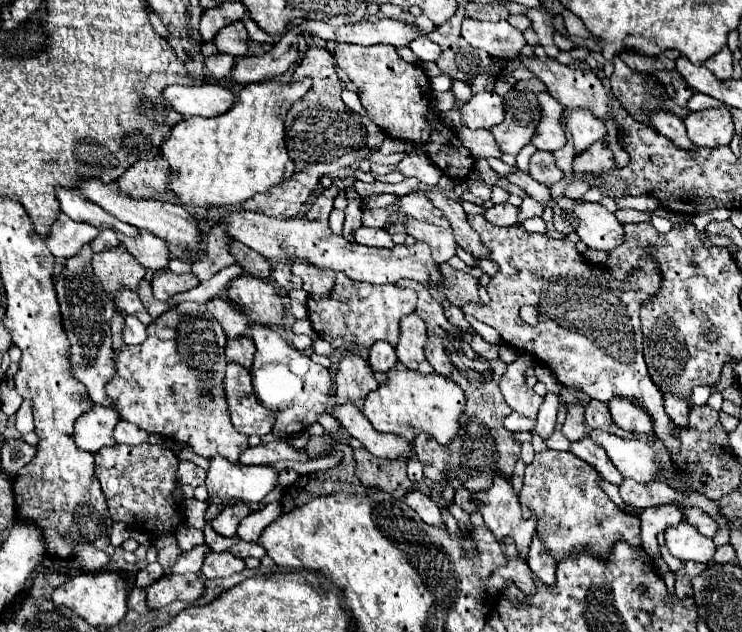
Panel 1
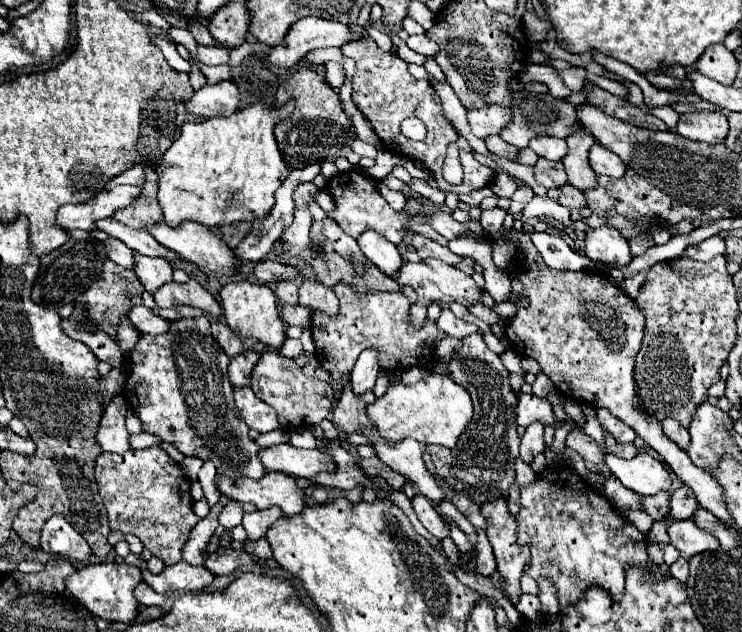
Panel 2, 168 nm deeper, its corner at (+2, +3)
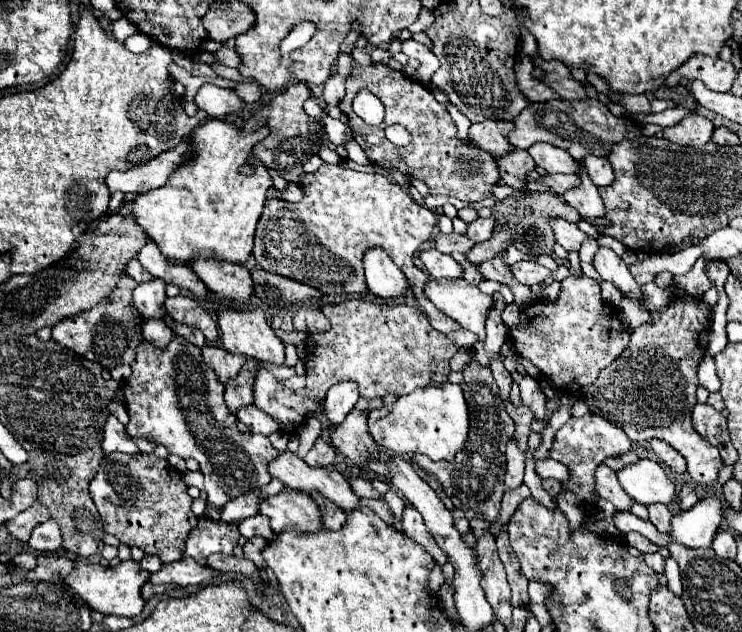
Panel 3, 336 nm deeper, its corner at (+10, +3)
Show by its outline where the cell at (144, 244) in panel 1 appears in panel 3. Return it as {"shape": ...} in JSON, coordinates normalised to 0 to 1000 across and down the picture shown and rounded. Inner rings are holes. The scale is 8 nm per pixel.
{"shape":[[[208,441],[199,448],[189,448],[181,457],[181,486],[197,505],[221,505],[221,473],[224,473],[224,448],[218,441]]]}

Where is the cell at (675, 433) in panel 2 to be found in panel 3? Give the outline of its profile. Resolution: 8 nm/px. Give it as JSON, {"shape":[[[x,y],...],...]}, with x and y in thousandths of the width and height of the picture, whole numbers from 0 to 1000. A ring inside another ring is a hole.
{"shape":[[[879,695],[879,698],[876,698],[876,707],[879,707],[879,714],[889,723],[889,729],[898,733],[908,748],[922,748],[922,745],[925,745],[922,723],[919,723],[911,710],[900,707],[900,704],[898,704],[895,698],[889,698],[889,695]]]}

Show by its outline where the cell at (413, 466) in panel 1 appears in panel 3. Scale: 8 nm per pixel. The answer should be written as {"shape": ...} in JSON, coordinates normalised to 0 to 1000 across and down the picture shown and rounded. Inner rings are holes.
{"shape":[[[526,774],[526,777],[520,777],[515,786],[518,786],[518,793],[526,799],[528,815],[531,815],[534,821],[540,821],[544,802],[547,802],[544,790],[539,790],[539,786],[534,783],[534,777],[528,777],[528,774]]]}

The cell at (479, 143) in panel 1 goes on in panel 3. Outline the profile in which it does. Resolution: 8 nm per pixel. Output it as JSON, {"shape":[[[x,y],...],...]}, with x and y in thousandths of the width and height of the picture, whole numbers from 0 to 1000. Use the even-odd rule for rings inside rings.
{"shape":[[[695,236],[690,239],[690,245],[679,245],[679,252],[671,252],[671,255],[674,255],[674,277],[679,290],[693,299],[709,302],[712,277],[722,267],[722,258],[712,245],[712,239]]]}

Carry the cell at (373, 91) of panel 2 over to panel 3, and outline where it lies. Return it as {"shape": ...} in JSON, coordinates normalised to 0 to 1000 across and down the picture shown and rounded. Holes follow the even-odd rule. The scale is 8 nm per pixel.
{"shape":[[[477,100],[477,112],[466,125],[466,153],[456,169],[469,185],[466,198],[472,201],[477,223],[491,236],[501,261],[518,271],[536,267],[544,277],[571,286],[580,299],[580,309],[604,309],[625,321],[642,321],[660,312],[663,296],[674,286],[674,267],[668,252],[639,226],[623,226],[615,217],[615,198],[609,195],[604,176],[585,157],[582,144],[577,144],[577,138],[553,125],[542,112],[531,112],[515,100],[496,106],[485,106]],[[482,141],[499,141],[520,169],[518,191],[509,201],[493,198],[474,176],[474,157]],[[523,198],[542,198],[555,214],[555,223],[544,233],[528,229],[518,217],[518,204]]]}

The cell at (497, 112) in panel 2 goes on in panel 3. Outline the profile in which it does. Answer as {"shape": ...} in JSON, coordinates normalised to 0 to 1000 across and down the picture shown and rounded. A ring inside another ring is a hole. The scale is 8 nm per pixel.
{"shape":[[[650,191],[650,195],[639,195],[633,201],[633,223],[647,229],[647,236],[663,242],[663,245],[685,245],[693,239],[693,229],[687,229],[685,223],[685,210],[693,204],[693,195],[679,195],[679,191]]]}

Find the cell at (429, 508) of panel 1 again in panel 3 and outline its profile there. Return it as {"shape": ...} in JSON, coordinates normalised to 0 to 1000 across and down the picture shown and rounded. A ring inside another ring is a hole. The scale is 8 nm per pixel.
{"shape":[[[547,799],[547,805],[544,805],[539,843],[544,843],[547,850],[553,850],[563,862],[569,862],[590,894],[601,891],[601,878],[593,872],[593,866],[588,866],[588,859],[582,859],[582,853],[577,853],[577,840],[571,840],[571,824],[566,821],[566,812],[555,799]]]}

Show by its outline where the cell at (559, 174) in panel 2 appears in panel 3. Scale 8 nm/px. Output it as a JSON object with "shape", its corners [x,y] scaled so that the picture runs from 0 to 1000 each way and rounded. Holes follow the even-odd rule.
{"shape":[[[739,277],[739,280],[733,280],[733,283],[725,283],[725,290],[739,293],[739,296],[744,296],[752,309],[757,309],[757,305],[763,305],[765,299],[779,296],[779,293],[782,293],[782,283],[779,283],[776,277]]]}

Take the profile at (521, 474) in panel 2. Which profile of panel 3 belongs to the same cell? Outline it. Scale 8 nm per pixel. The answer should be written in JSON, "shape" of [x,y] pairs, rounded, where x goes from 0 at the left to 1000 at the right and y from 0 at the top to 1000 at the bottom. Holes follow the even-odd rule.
{"shape":[[[695,774],[695,777],[687,777],[687,780],[679,780],[679,786],[677,786],[677,802],[674,802],[674,815],[671,815],[671,821],[663,828],[663,850],[668,850],[682,831],[685,831],[685,824],[687,824],[687,818],[693,815],[693,809],[698,805],[698,799],[701,799],[701,793],[706,790],[706,783],[701,780],[701,774]]]}

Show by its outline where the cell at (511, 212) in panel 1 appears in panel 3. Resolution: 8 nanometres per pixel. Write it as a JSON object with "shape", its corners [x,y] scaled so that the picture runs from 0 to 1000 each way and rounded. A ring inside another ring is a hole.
{"shape":[[[642,347],[631,356],[631,366],[628,366],[628,375],[636,378],[639,384],[650,384],[650,381],[658,381],[663,375],[663,359],[666,359],[666,350],[663,347]]]}

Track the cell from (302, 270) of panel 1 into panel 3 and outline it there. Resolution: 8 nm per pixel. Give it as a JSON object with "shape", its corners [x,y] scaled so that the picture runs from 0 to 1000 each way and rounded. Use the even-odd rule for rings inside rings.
{"shape":[[[407,483],[407,486],[399,492],[396,524],[410,524],[410,527],[420,530],[420,527],[442,524],[442,521],[445,521],[445,511],[442,511],[442,505],[437,502],[437,495],[434,495],[429,486]]]}

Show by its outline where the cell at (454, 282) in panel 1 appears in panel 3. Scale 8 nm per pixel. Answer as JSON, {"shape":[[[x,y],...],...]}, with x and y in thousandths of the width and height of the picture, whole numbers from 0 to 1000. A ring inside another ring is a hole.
{"shape":[[[712,302],[712,305],[704,309],[701,315],[685,312],[685,315],[674,318],[674,321],[668,321],[668,324],[663,328],[663,347],[666,347],[666,353],[668,353],[668,356],[666,356],[663,378],[655,381],[655,384],[647,384],[647,388],[642,384],[639,394],[628,403],[628,410],[636,413],[636,416],[660,413],[660,410],[668,407],[668,403],[682,400],[685,388],[687,388],[687,384],[695,384],[695,381],[701,381],[701,384],[706,384],[712,394],[717,394],[717,403],[736,400],[736,403],[747,407],[747,403],[744,403],[744,378],[733,378],[733,381],[728,384],[728,347],[730,347],[730,353],[736,356],[733,347],[739,347],[739,343],[755,343],[755,347],[763,347],[763,350],[768,350],[768,353],[779,353],[779,350],[782,350],[782,340],[776,340],[776,334],[771,334],[771,328],[765,328],[752,309],[741,309],[741,305],[714,305],[714,302]]]}

